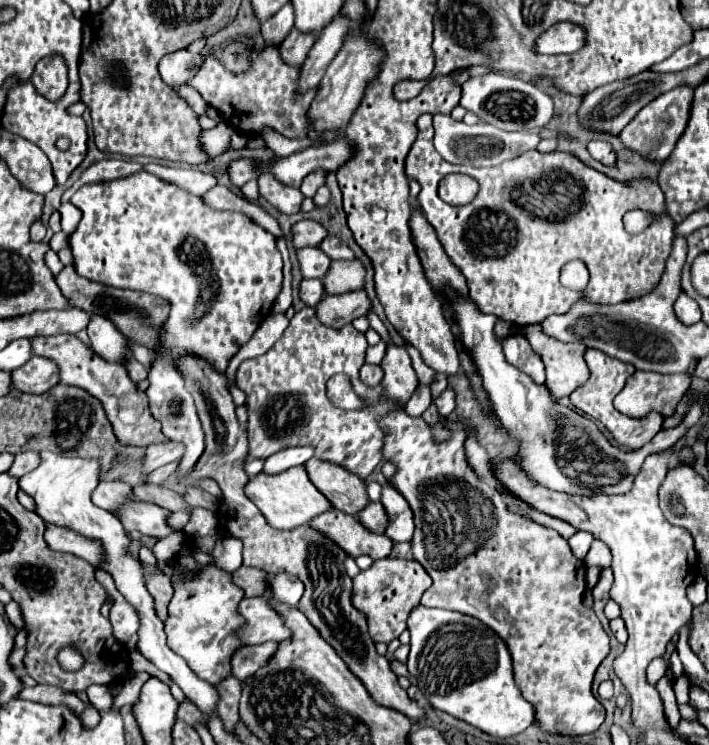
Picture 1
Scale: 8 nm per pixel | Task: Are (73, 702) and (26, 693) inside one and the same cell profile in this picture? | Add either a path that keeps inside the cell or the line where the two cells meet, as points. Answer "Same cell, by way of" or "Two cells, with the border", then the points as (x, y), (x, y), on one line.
Same cell, by way of (50, 695)

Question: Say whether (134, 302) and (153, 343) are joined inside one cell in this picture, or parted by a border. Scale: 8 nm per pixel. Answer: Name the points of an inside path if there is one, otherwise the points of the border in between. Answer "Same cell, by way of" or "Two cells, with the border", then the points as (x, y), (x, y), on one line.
Same cell, by way of (143, 323)

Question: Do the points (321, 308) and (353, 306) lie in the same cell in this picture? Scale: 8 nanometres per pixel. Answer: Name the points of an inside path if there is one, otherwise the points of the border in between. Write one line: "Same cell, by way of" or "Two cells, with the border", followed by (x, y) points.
Same cell, by way of (337, 306)

